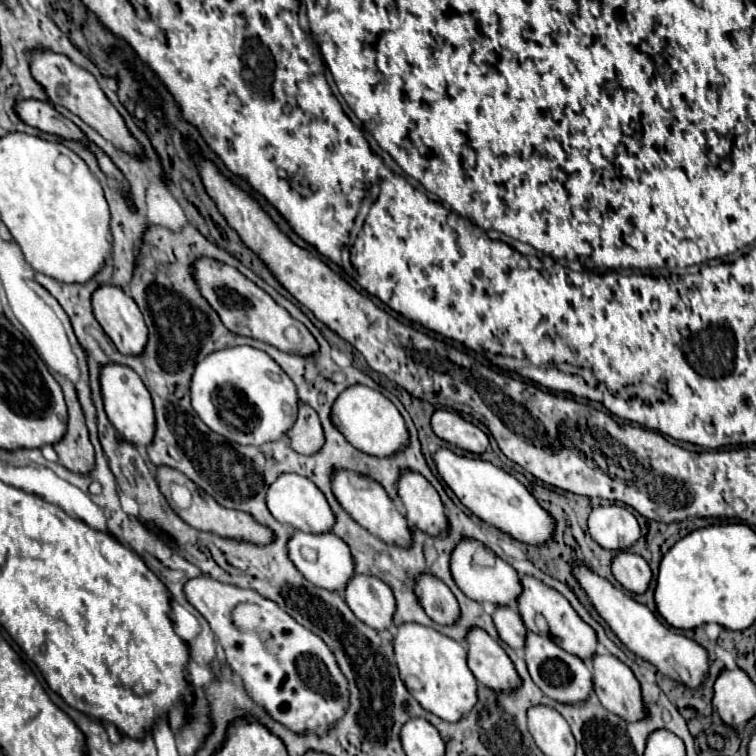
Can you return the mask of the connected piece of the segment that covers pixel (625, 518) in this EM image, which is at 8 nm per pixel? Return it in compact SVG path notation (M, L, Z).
M599 506L589 516L589 534L605 550L623 550L641 536L637 518L623 506Z

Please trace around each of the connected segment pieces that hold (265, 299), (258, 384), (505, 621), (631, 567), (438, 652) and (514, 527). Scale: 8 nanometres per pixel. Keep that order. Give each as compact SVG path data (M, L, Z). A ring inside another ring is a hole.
M199 258L195 262L195 280L205 300L211 304L211 308L215 308L215 312L221 316L223 324L231 332L267 342L281 352L293 352L303 358L319 352L319 344L313 334L301 322L297 322L285 308L281 308L265 290L245 278L237 268L211 258ZM293 330L297 332L297 336L291 334Z
M233 346L203 358L191 380L191 402L197 416L217 434L237 444L261 446L287 436L297 420L299 396L293 380L263 350ZM285 386L285 406L283 406Z
M495 608L493 612L493 620L499 632L499 638L511 646L513 650L519 650L525 646L525 636L527 636L527 628L519 616L519 612L515 608Z
M631 552L617 554L617 558L613 560L613 576L625 590L633 594L645 594L653 578L649 564L641 556Z
M401 624L395 636L395 660L411 696L445 722L459 722L477 704L477 678L467 666L467 650L457 640L421 624Z
M439 448L433 458L435 458L439 474L443 476L447 486L481 520L499 528L501 532L509 534L511 538L531 544L531 546L547 544L553 538L555 518L539 506L535 496L515 476L493 466L491 462L485 462L479 458L457 456L445 448Z

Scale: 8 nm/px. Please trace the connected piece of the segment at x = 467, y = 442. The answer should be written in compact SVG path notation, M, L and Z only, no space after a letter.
M435 410L433 418L431 418L431 426L433 426L433 432L461 448L461 450L467 450L467 452L473 452L473 454L483 454L489 446L489 438L483 430L479 430L473 422L467 422L465 418L461 418L457 412L451 412L451 410Z

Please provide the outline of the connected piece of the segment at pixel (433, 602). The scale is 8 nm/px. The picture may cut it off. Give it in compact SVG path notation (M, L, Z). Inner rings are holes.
M419 576L415 592L427 616L443 626L453 626L459 620L459 602L453 592L435 576Z

